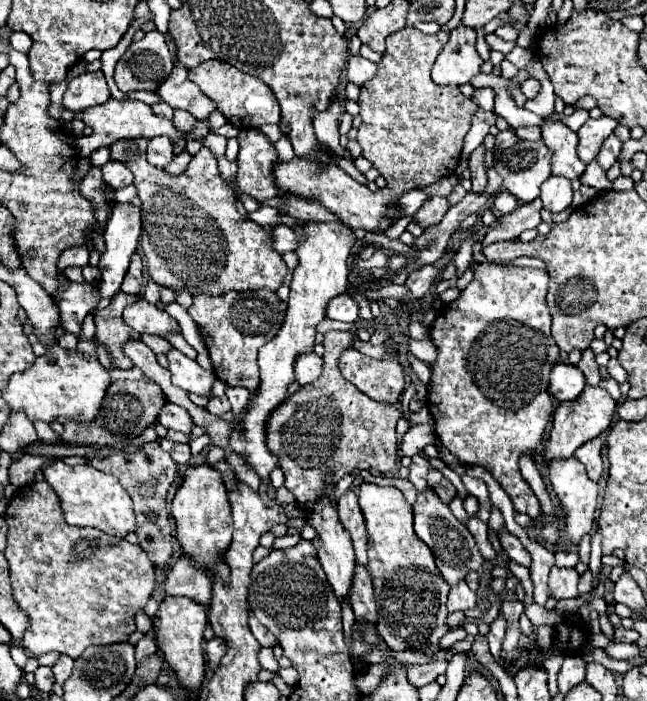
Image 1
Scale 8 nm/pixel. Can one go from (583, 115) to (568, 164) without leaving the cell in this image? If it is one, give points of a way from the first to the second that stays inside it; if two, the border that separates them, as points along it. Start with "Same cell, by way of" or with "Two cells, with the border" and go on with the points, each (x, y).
Two cells, with the border (550, 118), (555, 121), (563, 122), (563, 124), (566, 124), (566, 126), (570, 127), (570, 130), (577, 132)

